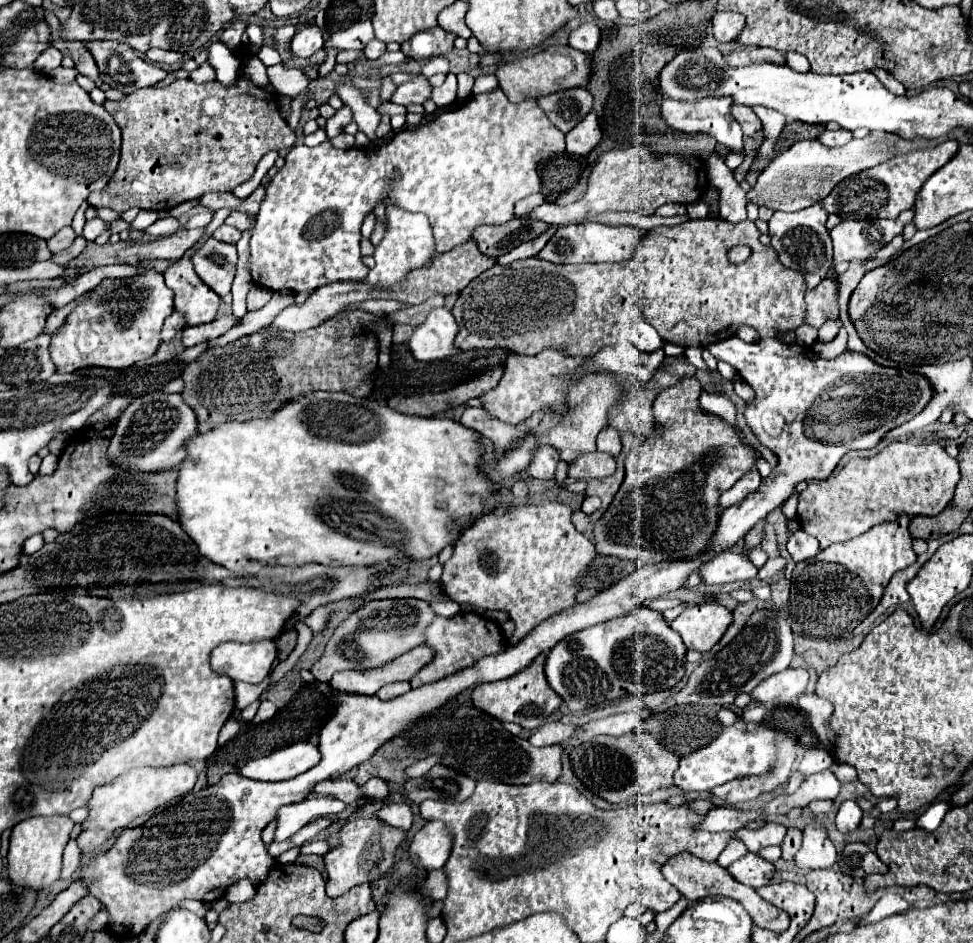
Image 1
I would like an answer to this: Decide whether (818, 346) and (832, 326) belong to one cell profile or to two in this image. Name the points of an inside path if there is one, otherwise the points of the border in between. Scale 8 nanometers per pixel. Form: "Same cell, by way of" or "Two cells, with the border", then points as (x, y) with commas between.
Two cells, with the border (818, 339), (826, 342), (832, 341), (837, 336), (837, 333), (839, 332), (841, 325)

